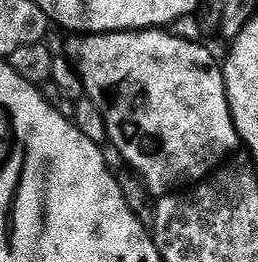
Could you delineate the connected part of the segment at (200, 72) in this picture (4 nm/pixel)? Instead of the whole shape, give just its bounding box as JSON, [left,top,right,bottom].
[67,28,239,196]

